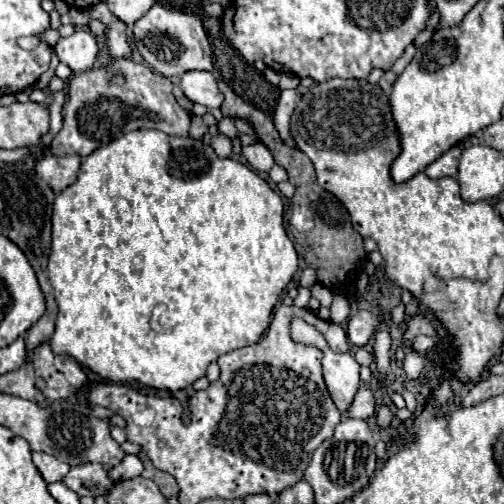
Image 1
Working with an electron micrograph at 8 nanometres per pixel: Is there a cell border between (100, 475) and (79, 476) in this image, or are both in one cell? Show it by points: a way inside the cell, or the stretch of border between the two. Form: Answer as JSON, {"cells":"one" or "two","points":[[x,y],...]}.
{"cells":"one","points":[[90,471]]}

